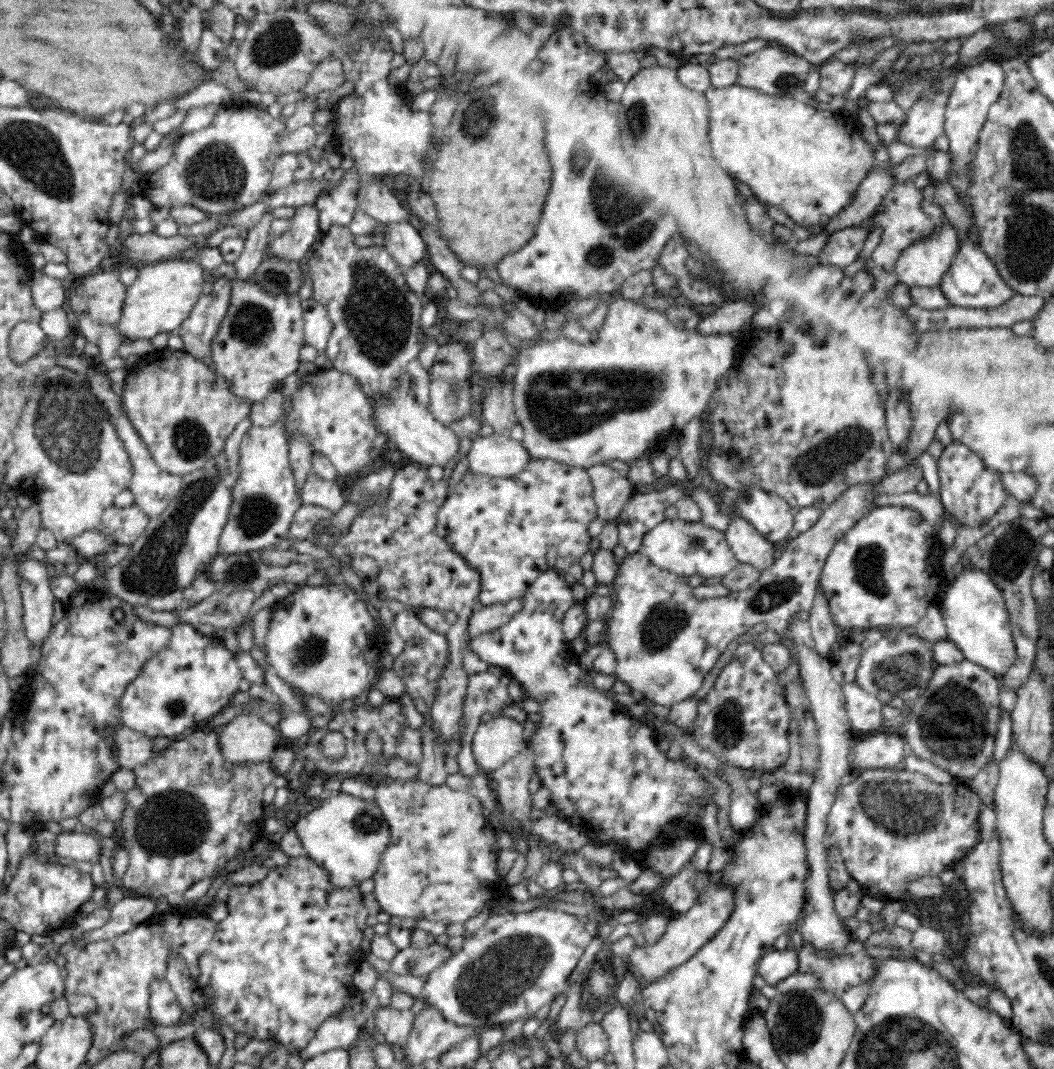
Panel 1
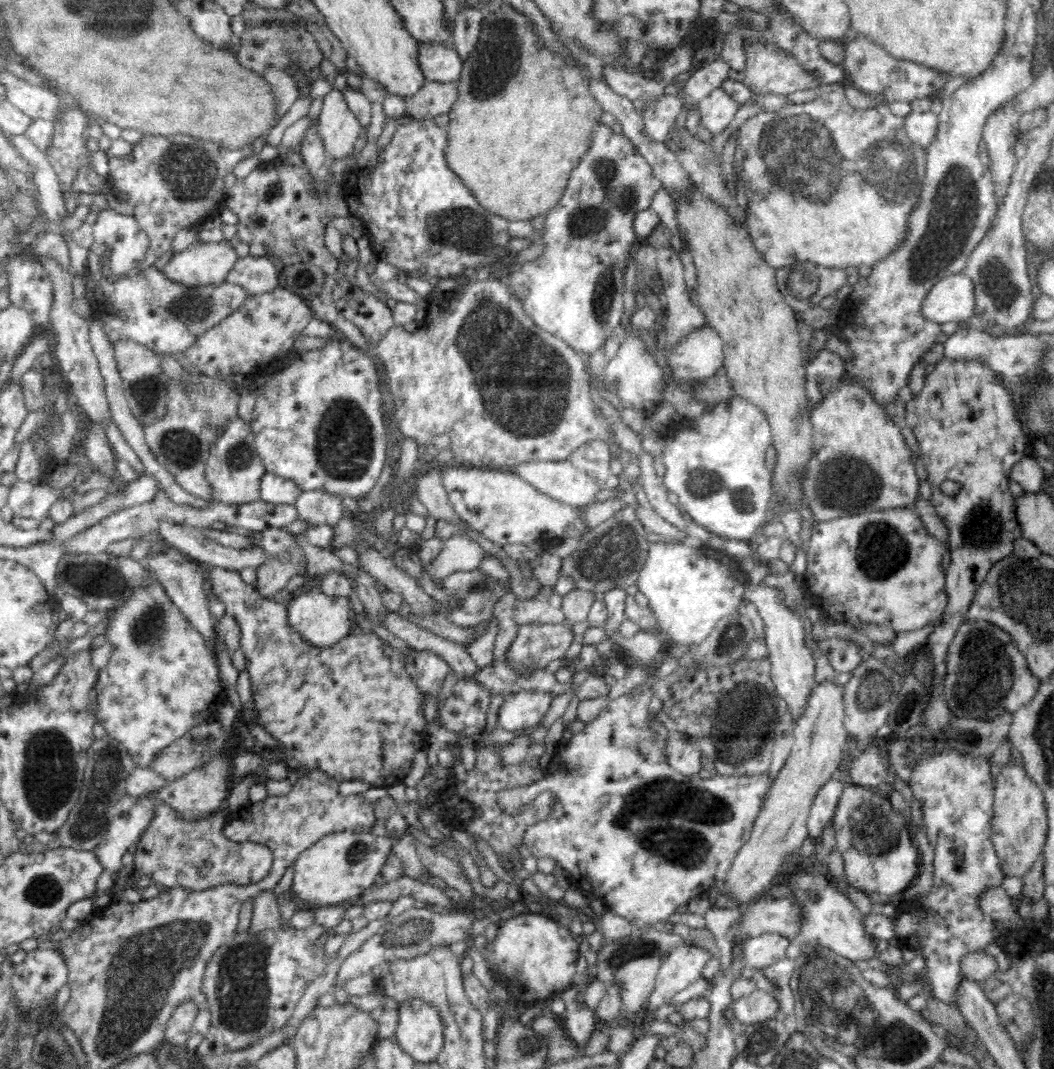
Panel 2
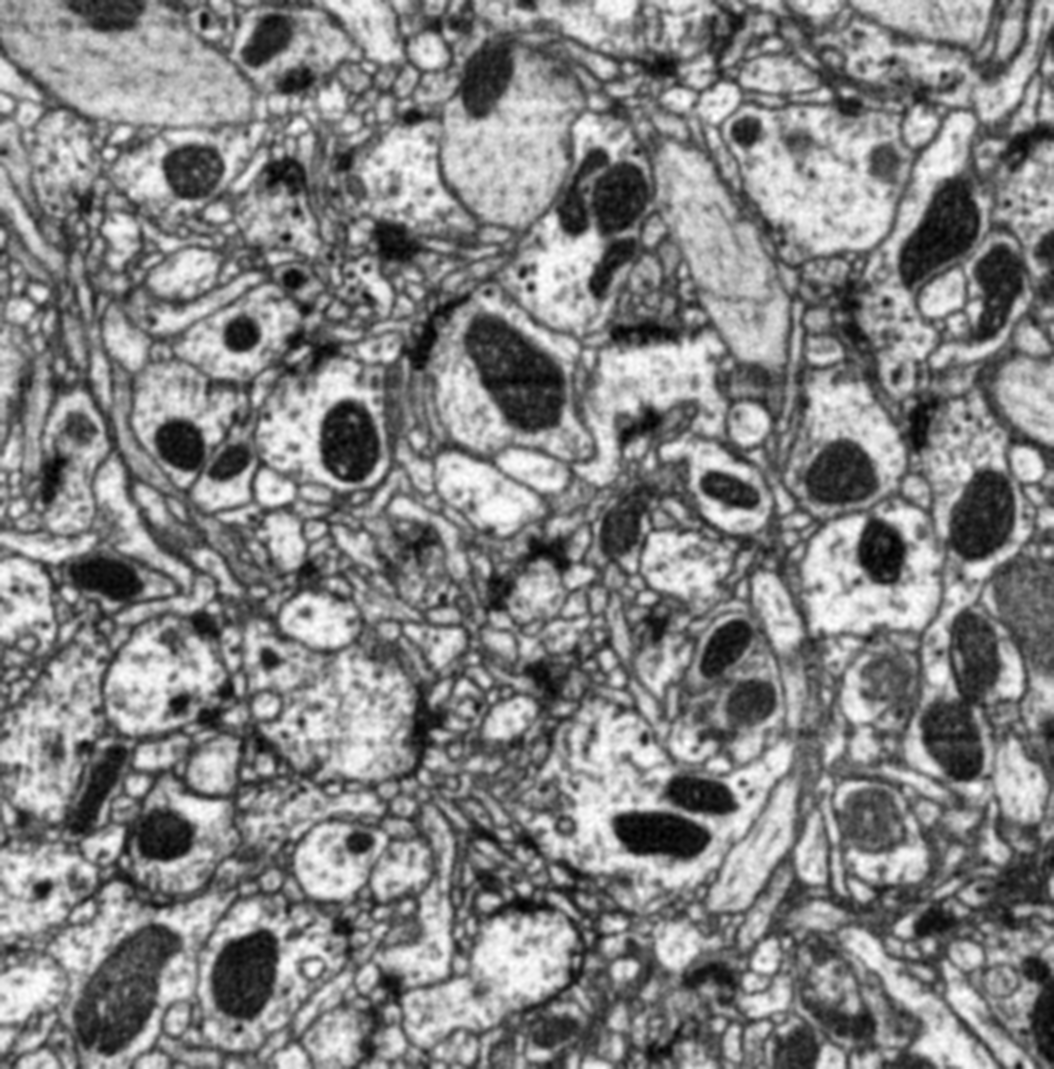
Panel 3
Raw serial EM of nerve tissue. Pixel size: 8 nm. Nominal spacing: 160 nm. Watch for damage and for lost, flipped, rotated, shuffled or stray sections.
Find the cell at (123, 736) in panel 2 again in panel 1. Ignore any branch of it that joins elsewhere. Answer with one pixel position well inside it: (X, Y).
(189, 682)

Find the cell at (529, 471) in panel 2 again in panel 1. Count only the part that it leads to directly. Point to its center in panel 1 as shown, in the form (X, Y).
(493, 455)

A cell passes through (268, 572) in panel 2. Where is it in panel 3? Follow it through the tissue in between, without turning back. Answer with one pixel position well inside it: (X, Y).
(282, 534)

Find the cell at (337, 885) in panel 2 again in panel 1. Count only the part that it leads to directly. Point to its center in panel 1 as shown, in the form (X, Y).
(347, 836)

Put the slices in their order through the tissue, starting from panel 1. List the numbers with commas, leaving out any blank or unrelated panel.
1, 3, 2

